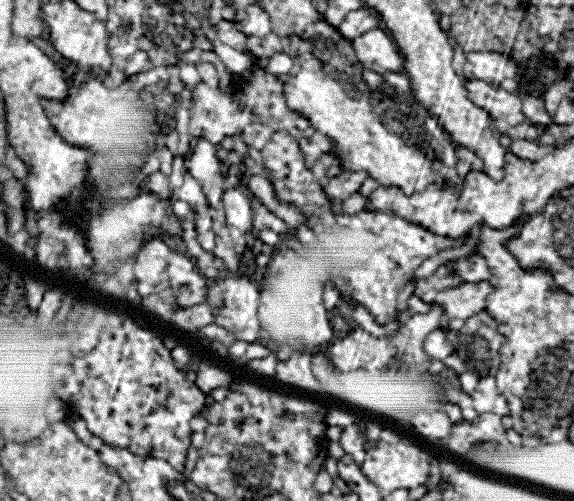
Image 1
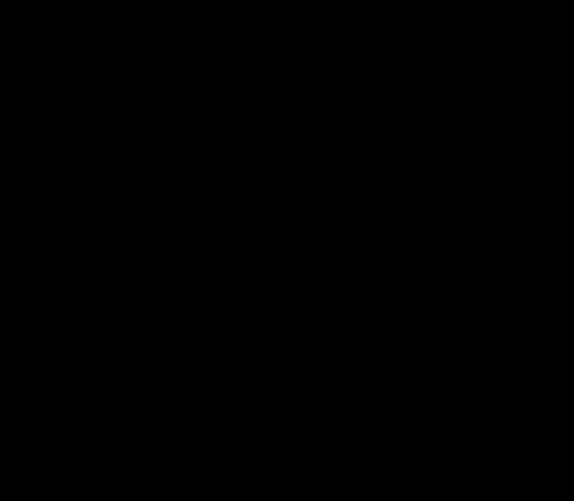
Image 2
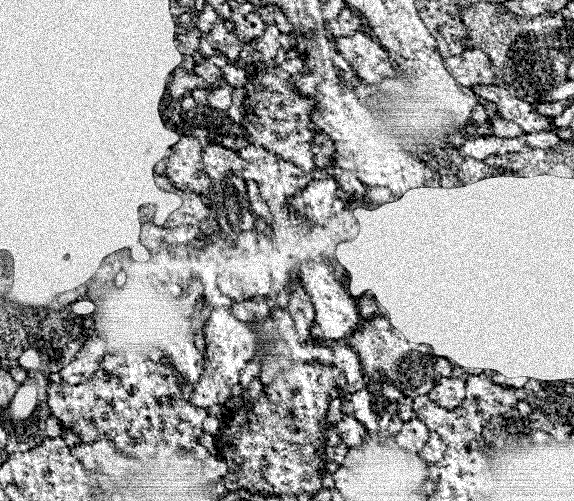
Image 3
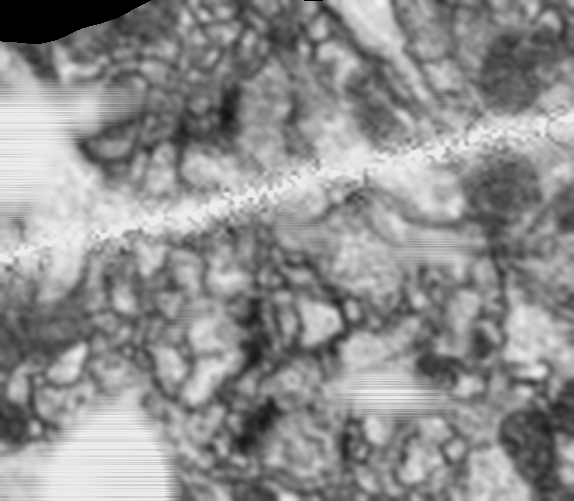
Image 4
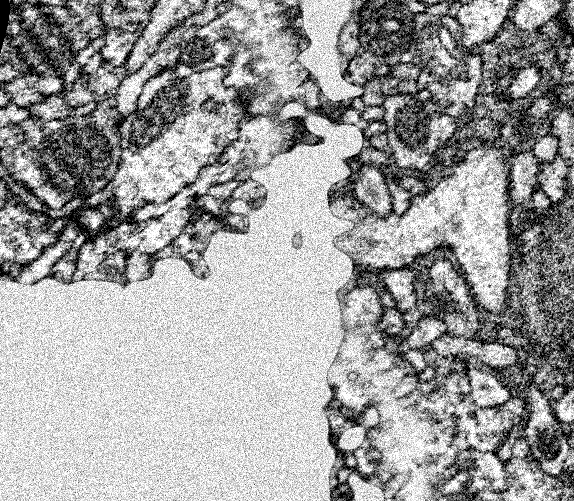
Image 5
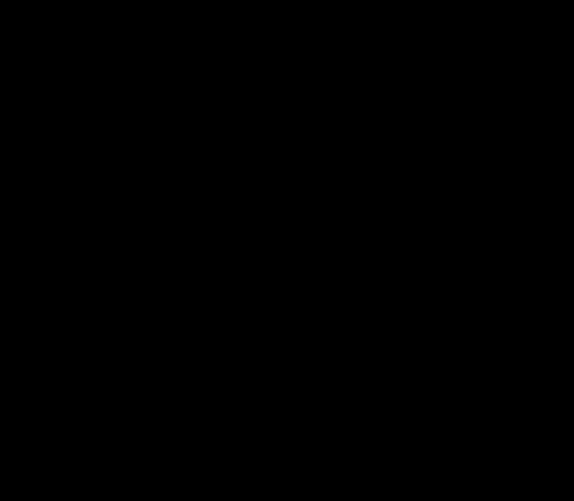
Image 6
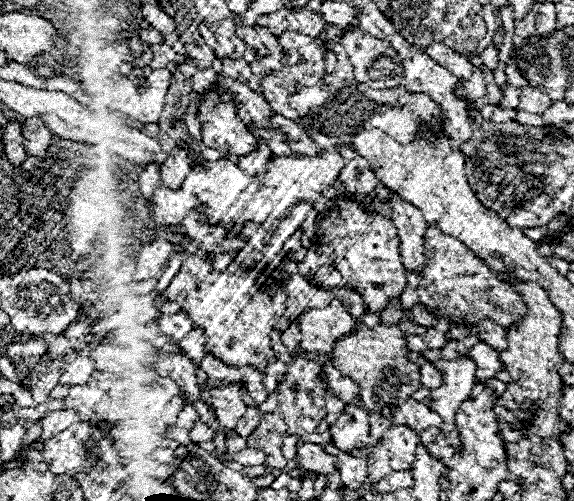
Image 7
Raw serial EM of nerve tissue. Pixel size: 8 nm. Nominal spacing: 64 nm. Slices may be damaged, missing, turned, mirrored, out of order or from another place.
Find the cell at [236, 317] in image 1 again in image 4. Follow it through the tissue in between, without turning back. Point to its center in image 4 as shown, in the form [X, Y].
[226, 278]

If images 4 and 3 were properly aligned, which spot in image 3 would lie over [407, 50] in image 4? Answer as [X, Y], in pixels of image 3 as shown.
[428, 46]

